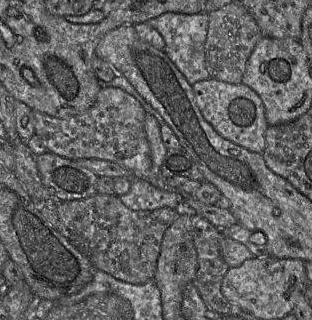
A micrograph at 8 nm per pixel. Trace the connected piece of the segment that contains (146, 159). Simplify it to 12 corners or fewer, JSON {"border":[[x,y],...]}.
{"border":[[117,87],[70,118],[32,111],[48,152],[99,159],[175,191],[153,167],[146,112]]}

